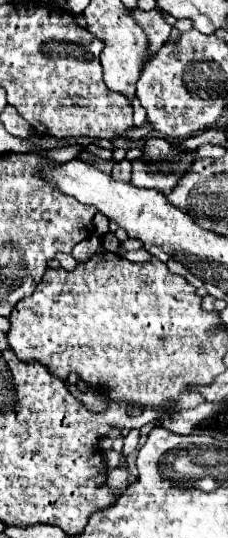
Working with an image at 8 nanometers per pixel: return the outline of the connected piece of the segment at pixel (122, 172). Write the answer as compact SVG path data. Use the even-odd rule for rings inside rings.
M127 159L117 161L117 163L113 165L111 177L117 179L117 181L129 181L129 179L131 179L131 163L129 163Z

